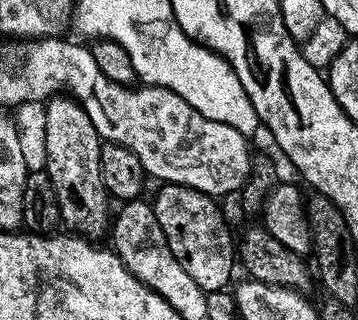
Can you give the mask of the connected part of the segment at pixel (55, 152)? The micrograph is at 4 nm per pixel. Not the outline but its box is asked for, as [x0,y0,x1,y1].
[43,95,110,239]

